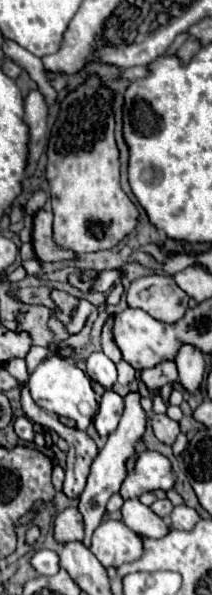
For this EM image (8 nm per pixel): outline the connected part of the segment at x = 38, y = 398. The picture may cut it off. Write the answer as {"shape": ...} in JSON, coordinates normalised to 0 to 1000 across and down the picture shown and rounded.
{"shape":[[[288,598],[212,602],[175,615],[175,622],[137,632],[137,655],[146,655],[156,672],[203,689],[269,696],[269,699],[344,703],[363,709],[373,723],[410,723],[439,699],[458,696],[458,672],[448,672],[448,659],[429,649],[429,635],[363,612],[325,608],[316,602],[288,602]]]}

